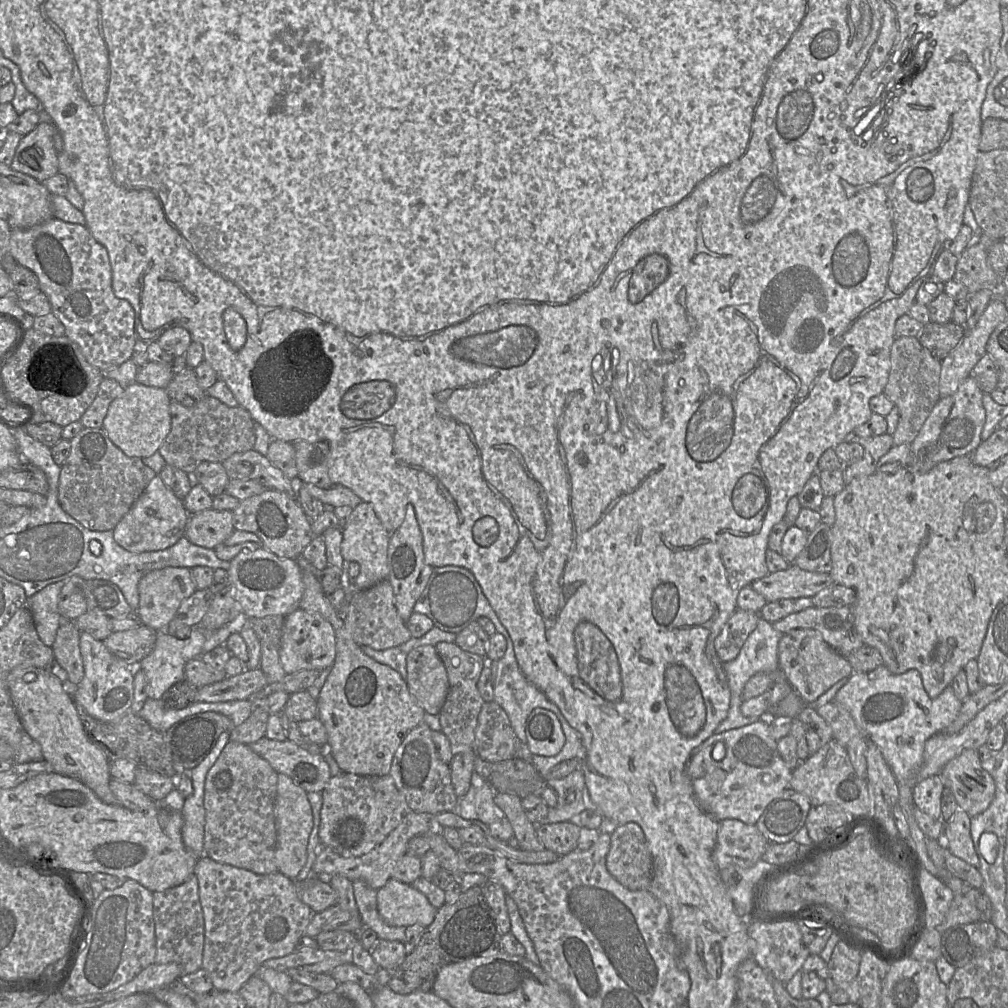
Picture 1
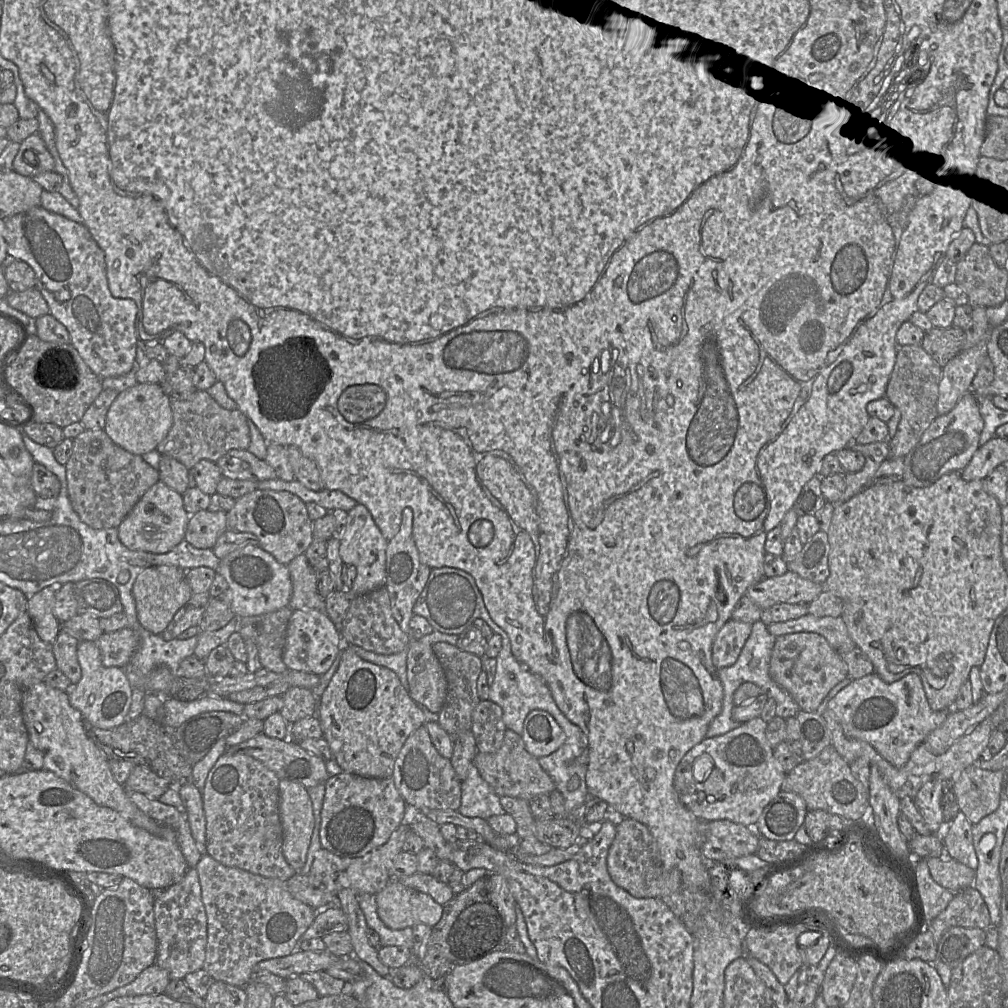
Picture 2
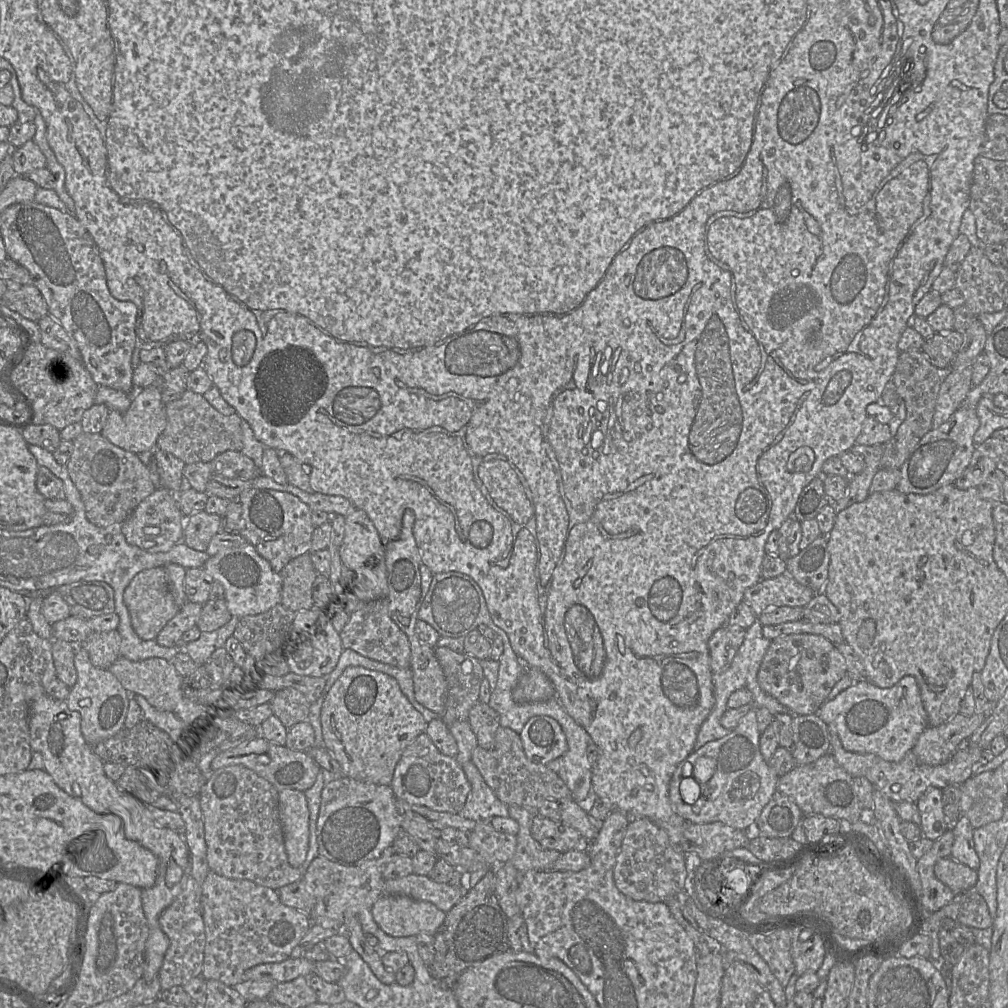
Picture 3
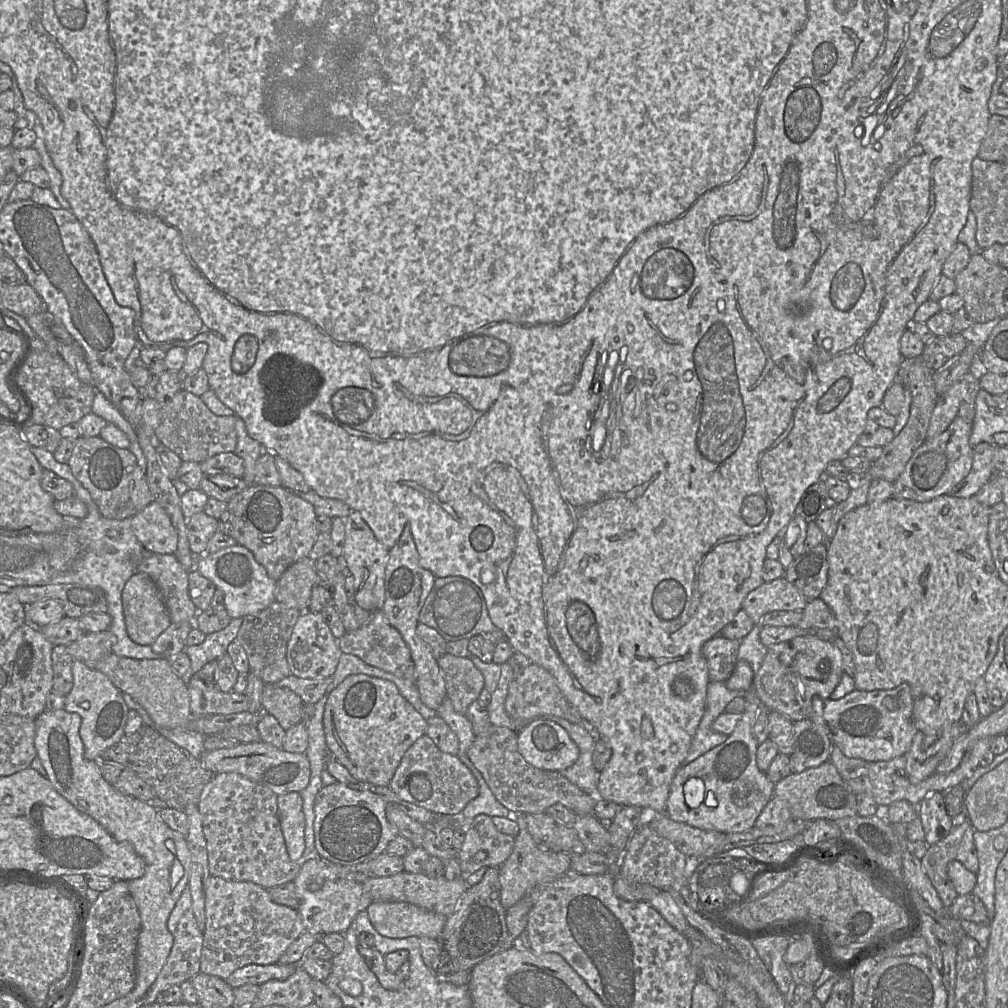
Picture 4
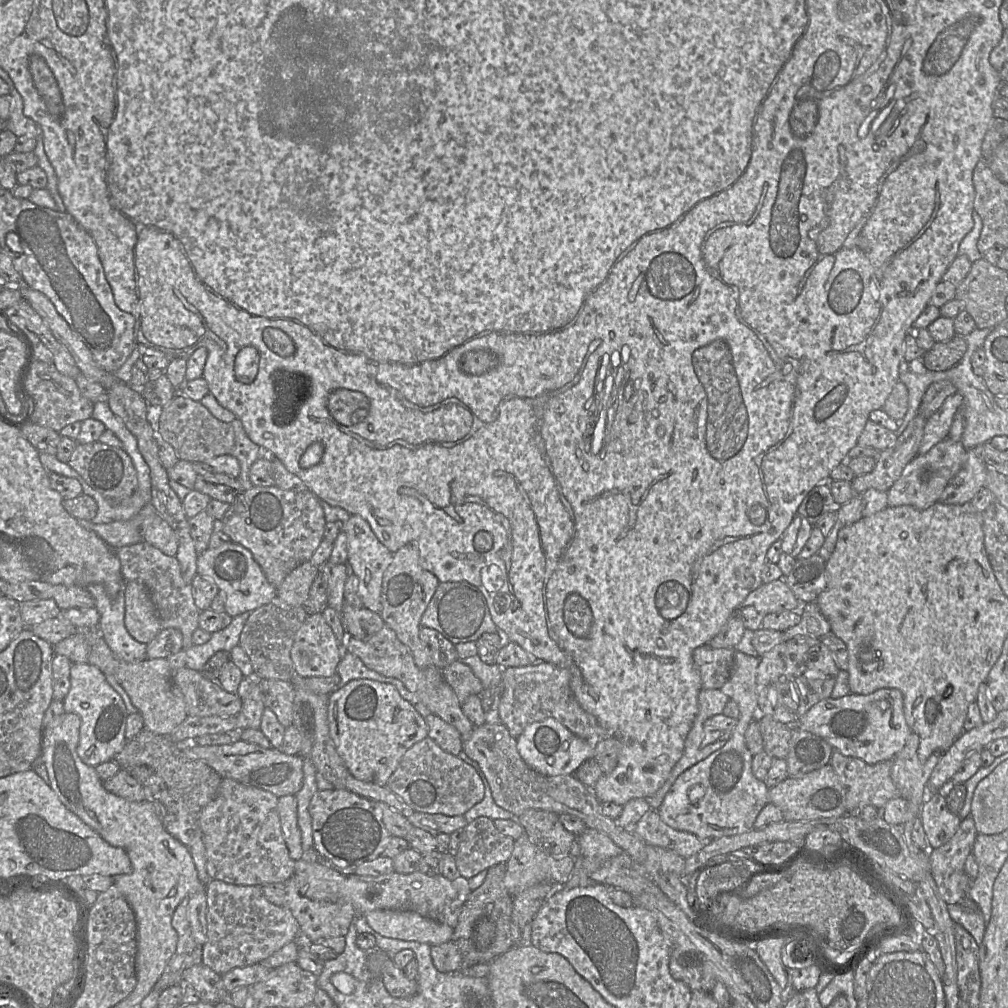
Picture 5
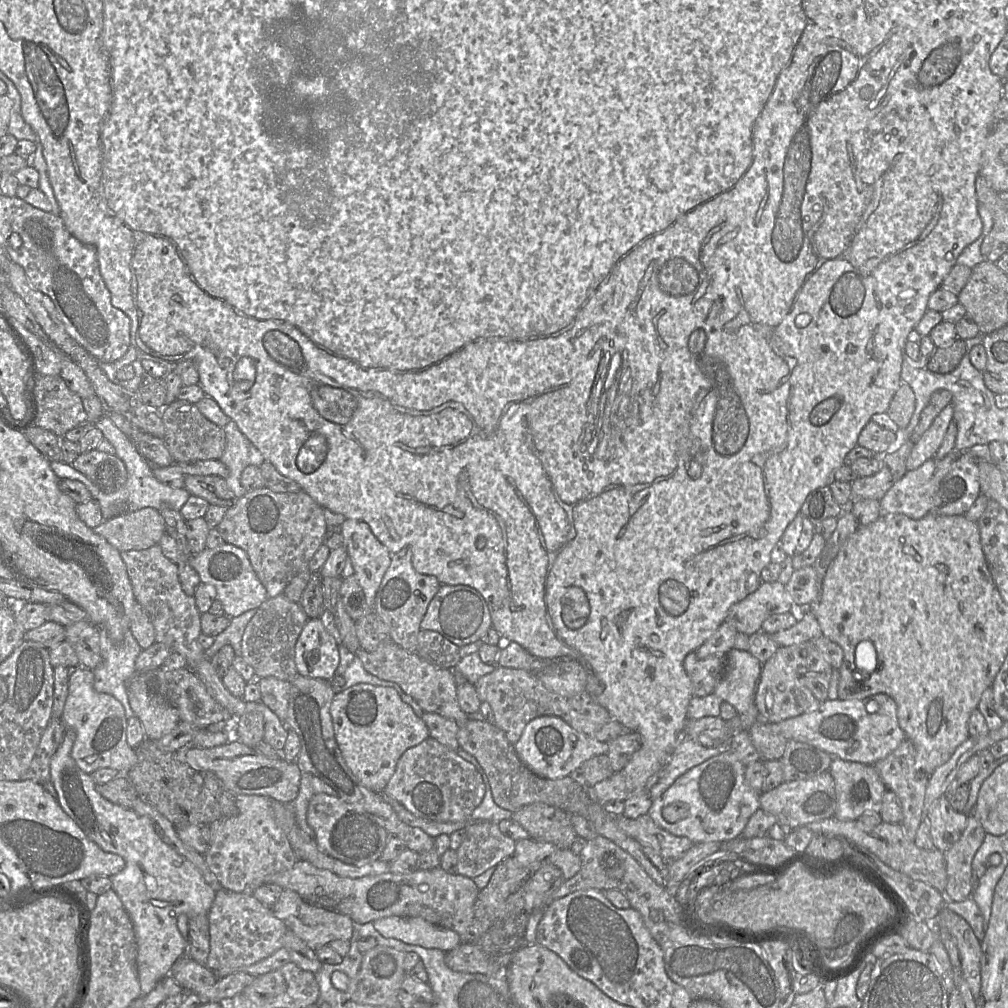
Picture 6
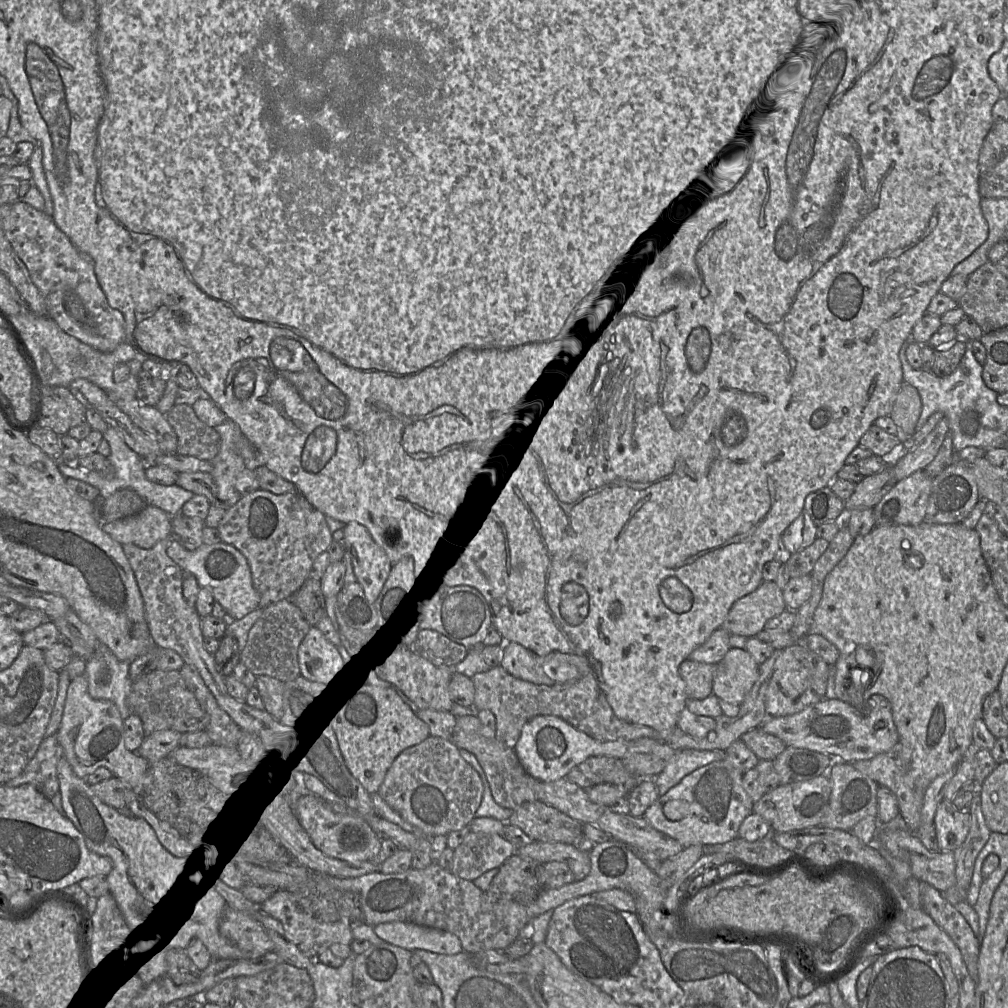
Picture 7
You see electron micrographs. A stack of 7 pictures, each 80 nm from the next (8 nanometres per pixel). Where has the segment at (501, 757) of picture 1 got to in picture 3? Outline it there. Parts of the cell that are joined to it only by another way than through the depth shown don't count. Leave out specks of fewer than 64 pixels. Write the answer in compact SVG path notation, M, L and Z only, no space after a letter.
M478 701L470 710L468 722L477 738L478 746L492 749L495 734L500 727L499 714L488 704Z

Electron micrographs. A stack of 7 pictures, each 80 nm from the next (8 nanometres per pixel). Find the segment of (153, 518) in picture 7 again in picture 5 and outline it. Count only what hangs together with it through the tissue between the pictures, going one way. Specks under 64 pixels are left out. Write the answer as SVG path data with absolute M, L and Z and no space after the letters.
M150 503L144 506L134 517L125 521L113 521L107 524L94 524L91 521L77 519L87 530L94 531L113 550L143 542L142 524L150 516L158 514Z

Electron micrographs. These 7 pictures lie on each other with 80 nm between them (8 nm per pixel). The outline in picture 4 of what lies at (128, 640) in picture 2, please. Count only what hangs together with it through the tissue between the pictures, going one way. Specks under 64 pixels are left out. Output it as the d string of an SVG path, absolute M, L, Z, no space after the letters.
M108 630L96 633L84 633L76 641L65 645L67 652L75 659L83 662L91 669L112 653L116 637Z

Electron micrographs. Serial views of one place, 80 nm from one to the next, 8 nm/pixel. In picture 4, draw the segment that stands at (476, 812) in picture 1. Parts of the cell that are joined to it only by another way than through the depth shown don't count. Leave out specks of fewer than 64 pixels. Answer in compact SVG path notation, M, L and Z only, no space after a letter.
M461 757L459 759L471 771L479 785L479 794L463 809L460 814L462 819L472 821L476 816L485 814L490 817L505 817L515 821L514 813L496 799L482 774L471 760L468 757Z

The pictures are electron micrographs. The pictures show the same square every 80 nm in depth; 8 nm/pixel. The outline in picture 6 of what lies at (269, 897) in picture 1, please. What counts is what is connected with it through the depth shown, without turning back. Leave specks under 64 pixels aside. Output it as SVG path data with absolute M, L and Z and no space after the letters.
M224 888L216 891L207 919L210 951L205 965L218 978L269 957L284 947L284 936L290 931L286 924L274 915L271 907L258 901L251 891L234 892Z

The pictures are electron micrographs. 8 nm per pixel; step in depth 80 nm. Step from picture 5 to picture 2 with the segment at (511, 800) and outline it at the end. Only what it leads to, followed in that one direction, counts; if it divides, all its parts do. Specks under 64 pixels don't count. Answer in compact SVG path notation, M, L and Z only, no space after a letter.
M510 729L506 730L503 744L498 751L477 752L473 764L499 797L508 796L530 801L538 795L549 795L556 790L554 781L540 766L538 759L526 750L522 735Z

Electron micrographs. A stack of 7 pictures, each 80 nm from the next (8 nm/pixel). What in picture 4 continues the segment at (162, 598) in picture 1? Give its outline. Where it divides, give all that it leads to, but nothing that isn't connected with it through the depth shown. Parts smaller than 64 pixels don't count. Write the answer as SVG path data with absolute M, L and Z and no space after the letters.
M136 572L127 581L122 607L127 633L137 644L152 645L171 624L160 591L146 573Z

